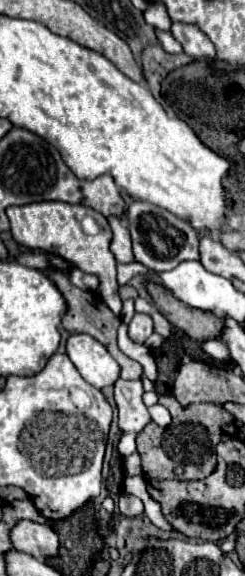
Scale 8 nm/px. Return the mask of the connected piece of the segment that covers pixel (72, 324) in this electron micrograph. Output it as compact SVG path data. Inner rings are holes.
M47 270L47 274L51 276L51 280L57 284L57 288L61 290L61 294L63 294L65 300L67 300L67 312L65 312L65 316L63 316L63 328L65 328L69 334L81 334L81 332L83 332L83 334L93 336L93 338L95 338L97 342L101 342L101 344L109 350L109 354L119 362L119 366L121 366L121 378L123 378L123 380L139 380L141 374L143 374L143 368L141 368L139 362L131 360L129 356L125 356L125 354L117 348L117 326L119 326L119 318L107 308L107 304L99 298L99 294L97 294L97 292L85 292L85 290L73 286L71 280L65 278L61 272Z

